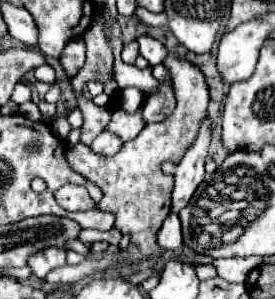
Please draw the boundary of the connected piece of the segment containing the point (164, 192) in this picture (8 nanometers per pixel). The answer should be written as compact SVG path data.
M169 53L163 65L171 71L171 77L173 77L173 87L177 97L177 107L173 115L169 115L163 123L147 123L143 131L133 141L127 141L121 147L121 151L115 153L113 157L97 155L89 145L83 145L83 143L69 145L65 149L65 155L71 167L103 189L103 199L99 207L115 213L117 217L115 227L121 233L129 233L131 241L139 245L145 257L153 253L163 253L155 237L163 219L171 211L173 175L165 175L161 171L161 165L165 161L171 161L175 165L181 161L183 153L195 139L199 119L205 115L209 105L209 87L207 87L205 75L201 73L197 65L179 57L177 53Z

